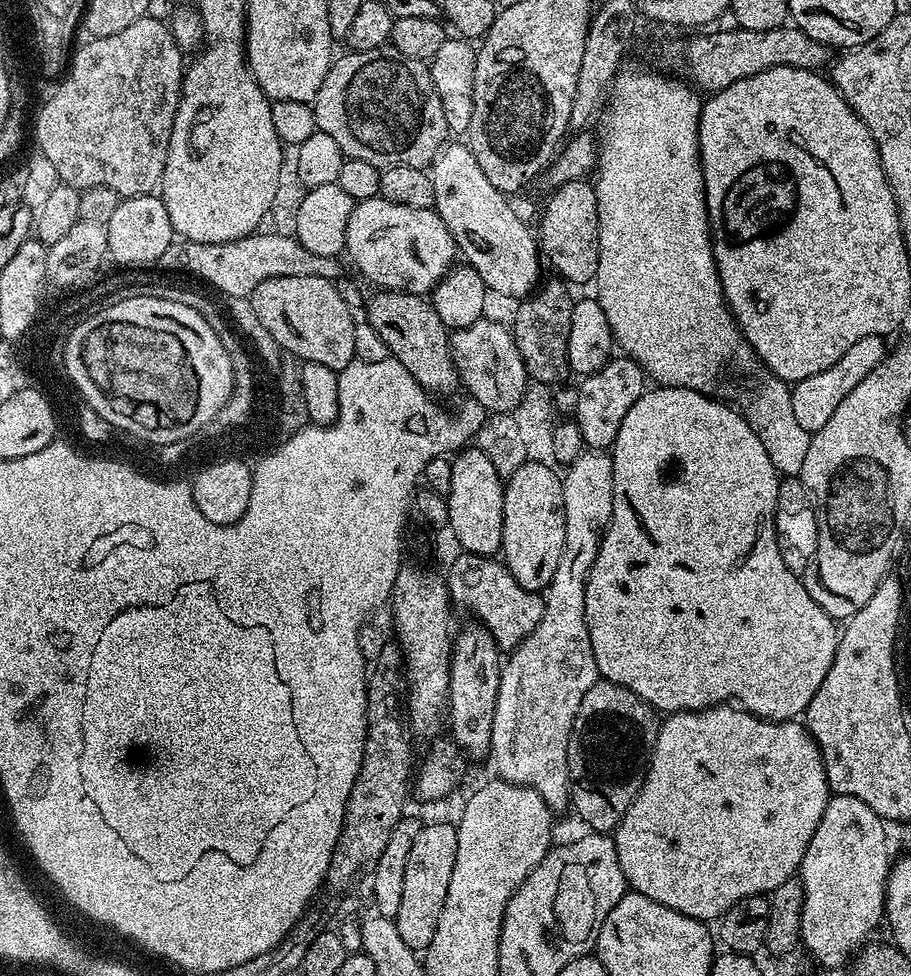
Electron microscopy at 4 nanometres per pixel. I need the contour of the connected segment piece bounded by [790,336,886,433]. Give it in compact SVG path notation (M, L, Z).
M883 336L862 338L854 342L854 346L850 346L850 350L846 350L846 354L842 354L834 366L826 366L822 374L810 374L810 378L802 378L791 385L790 406L794 406L794 419L802 425L802 430L817 432L826 426L826 422L830 422L842 398L846 398L846 394L850 394L850 390L854 390L854 386L858 386L858 382L862 382L862 378L866 378L866 374L870 374L870 370L874 370L874 366L884 360L884 344L886 340Z

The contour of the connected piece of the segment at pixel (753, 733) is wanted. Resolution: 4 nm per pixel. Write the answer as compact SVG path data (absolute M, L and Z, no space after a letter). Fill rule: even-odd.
M740 706L699 708L696 712L665 715L652 747L652 757L648 760L644 784L630 810L626 810L614 830L618 866L622 866L625 885L631 891L646 894L646 898L654 898L654 902L662 906L670 906L670 910L678 910L678 914L705 922L719 921L724 912L734 906L734 902L747 896L771 894L775 888L782 886L782 882L786 882L786 878L799 873L806 846L810 846L810 838L814 838L814 830L818 830L818 822L822 822L822 814L826 814L829 799L830 789L820 747L803 723L796 720L764 720Z

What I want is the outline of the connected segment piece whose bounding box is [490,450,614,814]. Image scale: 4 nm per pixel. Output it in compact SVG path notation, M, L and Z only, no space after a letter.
M584 450L572 464L567 465L563 473L564 485L564 525L566 542L558 570L552 584L546 589L546 603L542 622L517 648L511 649L512 656L503 661L501 682L498 686L497 708L494 710L492 747L490 760L496 763L499 779L508 784L521 784L523 788L532 788L548 804L553 813L570 804L568 795L568 739L572 733L574 714L582 706L582 694L590 690L598 679L594 650L590 646L590 634L586 630L586 582L590 566L600 549L600 537L612 519L612 499L614 482L612 481L612 457L607 451Z

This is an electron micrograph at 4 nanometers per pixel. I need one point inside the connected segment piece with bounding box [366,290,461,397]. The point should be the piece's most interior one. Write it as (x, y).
(414, 335)

